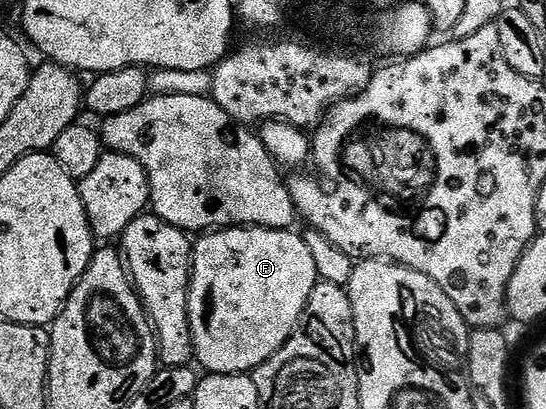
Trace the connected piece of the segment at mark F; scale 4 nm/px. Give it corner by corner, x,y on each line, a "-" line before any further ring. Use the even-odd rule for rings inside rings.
241,227
203,234
194,245
192,283
188,287
188,322
195,364
208,373
251,374
286,344
317,284
316,264
299,232

